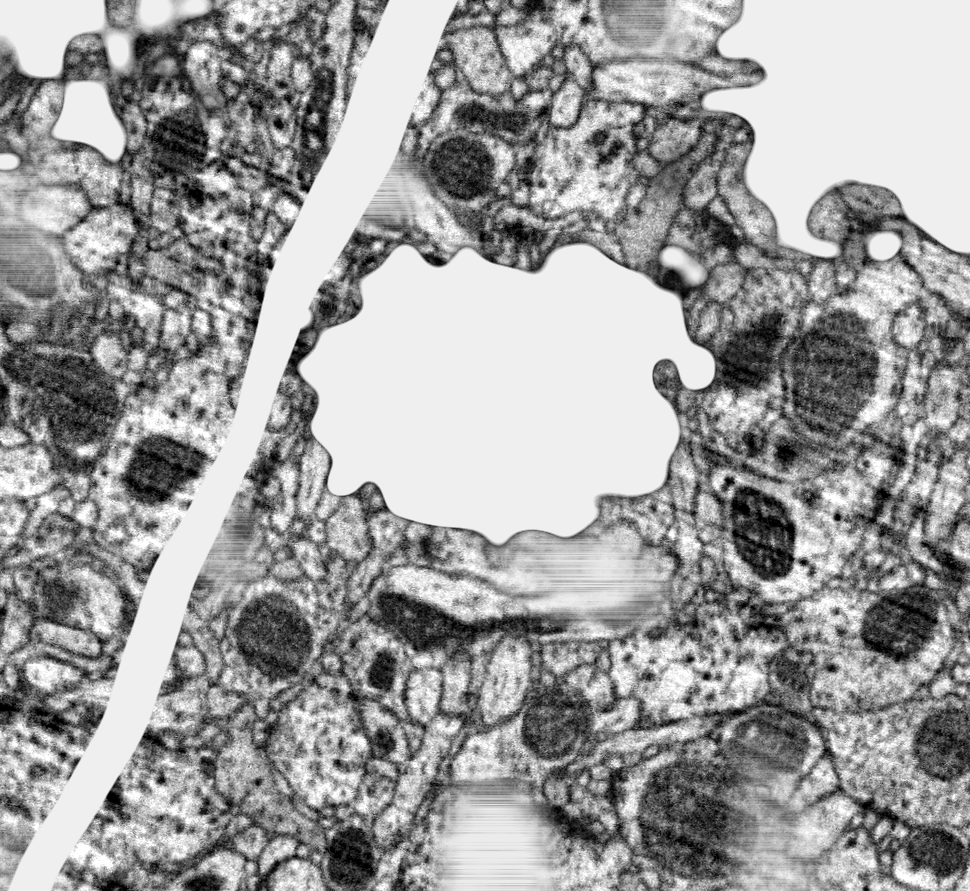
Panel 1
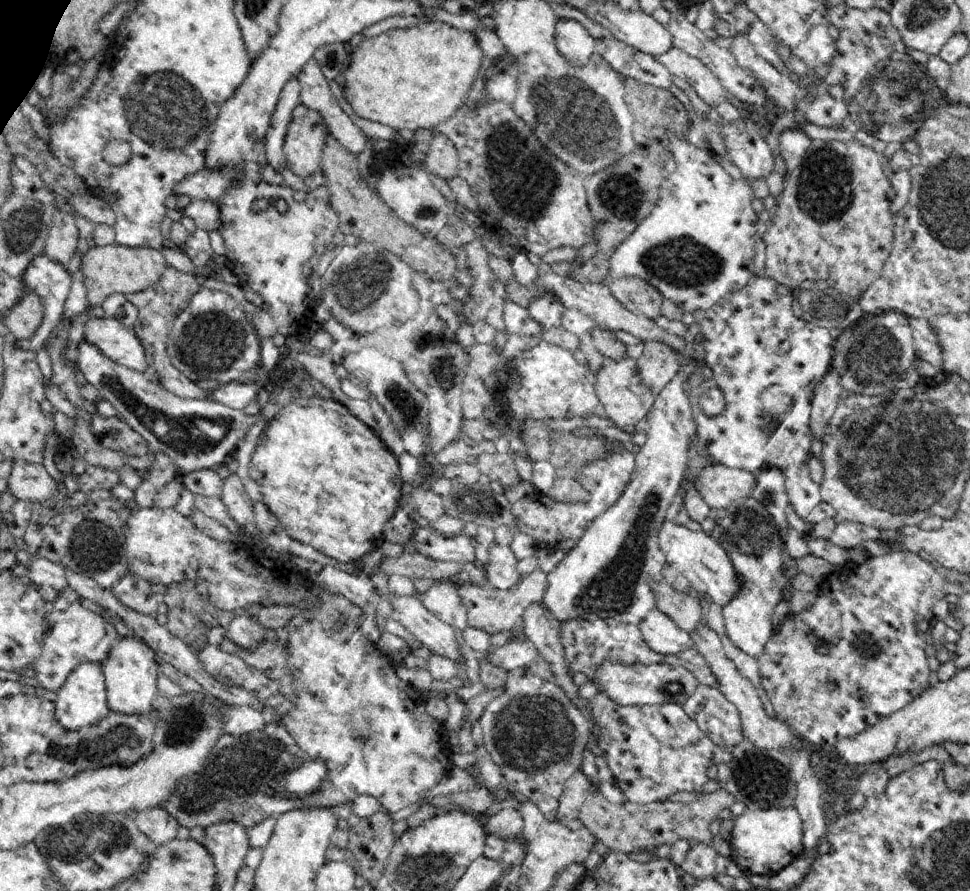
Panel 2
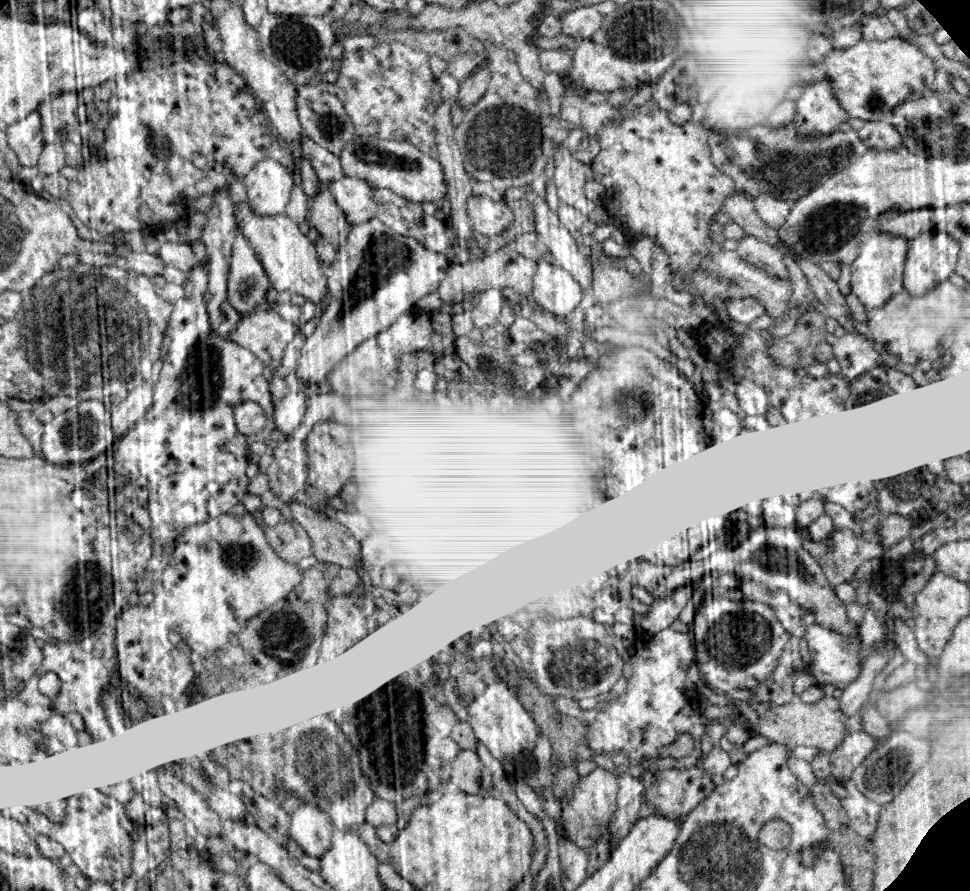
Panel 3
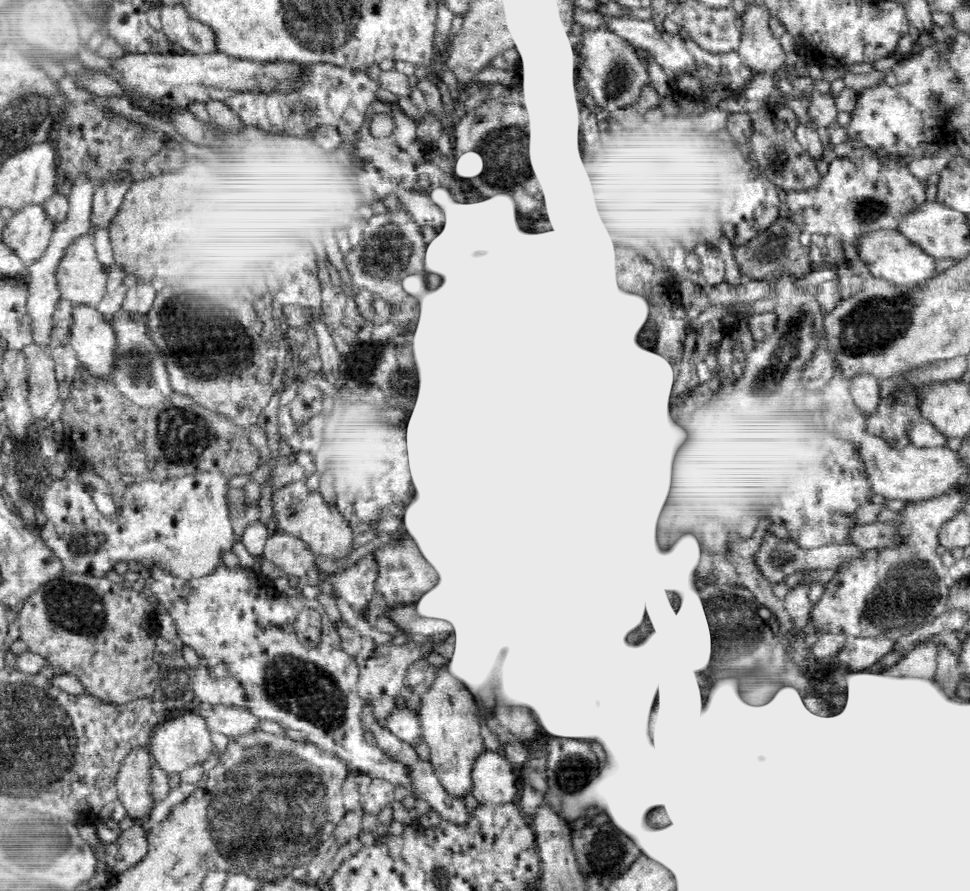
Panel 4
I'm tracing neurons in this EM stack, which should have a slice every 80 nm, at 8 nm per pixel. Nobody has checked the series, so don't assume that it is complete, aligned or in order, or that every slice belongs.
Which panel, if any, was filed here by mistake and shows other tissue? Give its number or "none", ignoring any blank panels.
none

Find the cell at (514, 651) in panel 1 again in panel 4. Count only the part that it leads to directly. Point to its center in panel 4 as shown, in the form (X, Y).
(450, 726)

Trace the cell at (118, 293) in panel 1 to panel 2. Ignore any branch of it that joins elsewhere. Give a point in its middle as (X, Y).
(241, 672)

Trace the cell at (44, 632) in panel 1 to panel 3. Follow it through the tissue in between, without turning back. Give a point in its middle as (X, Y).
(579, 24)

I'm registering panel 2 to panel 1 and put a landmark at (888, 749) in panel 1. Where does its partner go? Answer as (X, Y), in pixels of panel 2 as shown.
(933, 257)

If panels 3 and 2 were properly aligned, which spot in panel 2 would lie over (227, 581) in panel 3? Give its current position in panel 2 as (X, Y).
(689, 234)

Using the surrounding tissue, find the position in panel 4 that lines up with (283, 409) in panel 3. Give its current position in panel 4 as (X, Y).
(335, 606)

